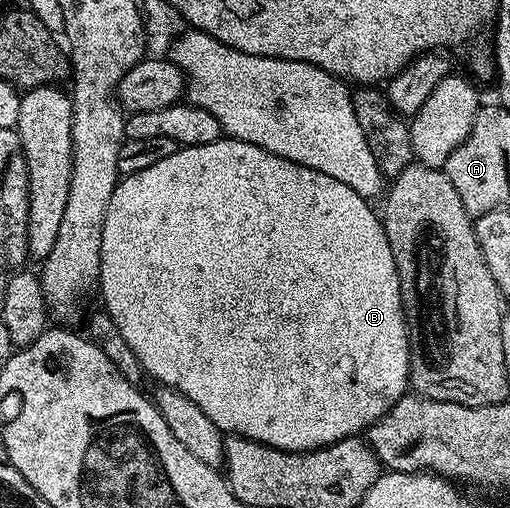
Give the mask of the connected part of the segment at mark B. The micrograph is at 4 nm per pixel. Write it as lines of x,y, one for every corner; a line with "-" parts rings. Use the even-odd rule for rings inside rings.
221,136
216,142
210,142
204,146
179,146
173,152
173,156
165,156
165,160
152,164
150,168
144,168
142,172
120,177
115,186
113,196
109,196
109,208
105,212
105,224
101,232
101,264
99,265
99,280
97,290
103,293
102,309
112,318
113,323
121,330
121,335
129,344
129,348
136,354
137,360
143,367
144,375
156,378
159,386
168,386
193,400
213,424
222,430
224,435
251,438
254,442
260,442
266,446
272,446
278,450
304,453
309,450
320,450
322,446
332,446
342,438
354,438
362,435
378,418
385,416
397,400
409,390
409,375
411,372
411,345
407,339
407,320
403,316
403,297
399,287
399,273
397,264
393,260
393,252
389,248
387,233
383,227
380,215
371,211
372,203
363,198
349,184
341,184
341,180
333,180
333,176
325,176
325,172
317,172
313,168
305,168
293,160
285,160
281,156
273,156
273,152
265,152
265,148
257,148
257,144
242,142
236,138

